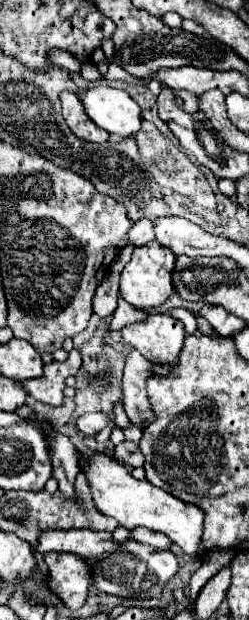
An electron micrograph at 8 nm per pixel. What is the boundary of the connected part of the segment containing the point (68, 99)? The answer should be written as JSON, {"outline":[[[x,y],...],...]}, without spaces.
{"outline":[[[65,90],[65,92],[59,94],[59,100],[61,100],[61,106],[63,106],[63,118],[77,138],[83,138],[87,142],[97,142],[97,144],[107,142],[109,134],[105,130],[99,130],[89,120],[89,116],[85,114],[85,108],[81,106],[81,98],[75,92]]]}

